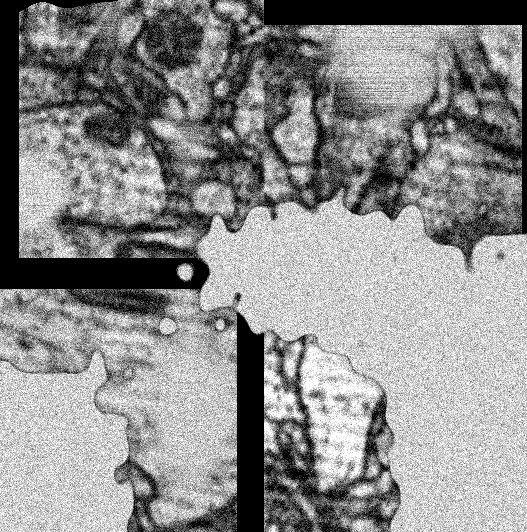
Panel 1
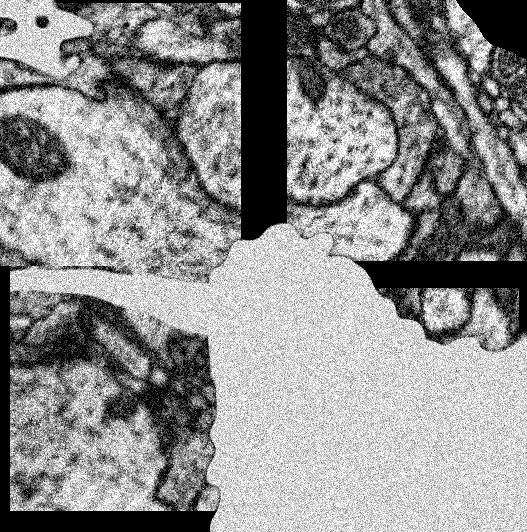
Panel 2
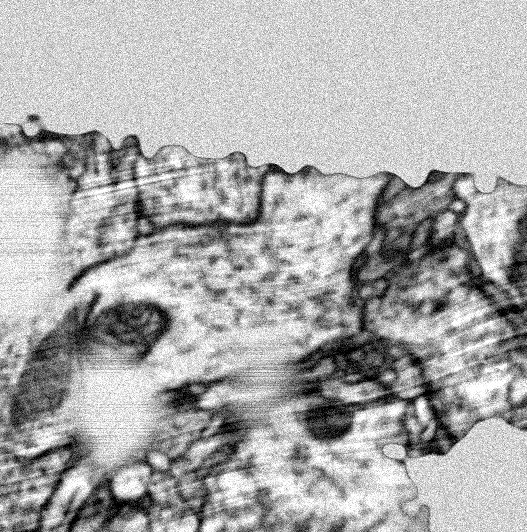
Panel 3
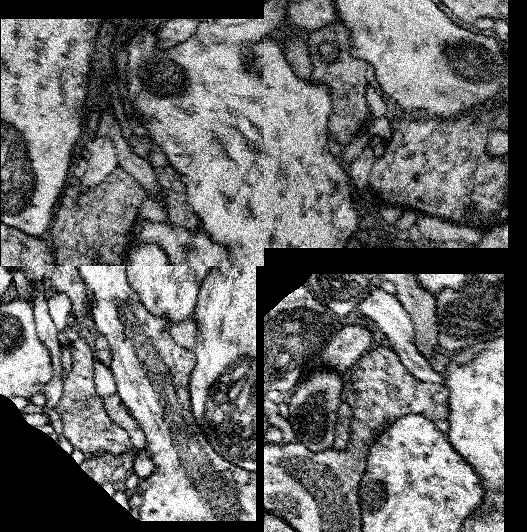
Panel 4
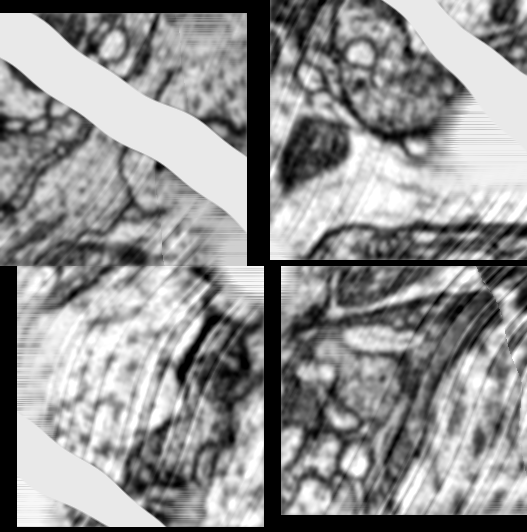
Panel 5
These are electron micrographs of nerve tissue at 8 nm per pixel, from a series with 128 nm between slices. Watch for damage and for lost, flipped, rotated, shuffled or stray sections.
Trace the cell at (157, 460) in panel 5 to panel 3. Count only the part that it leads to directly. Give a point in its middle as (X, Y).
(423, 199)

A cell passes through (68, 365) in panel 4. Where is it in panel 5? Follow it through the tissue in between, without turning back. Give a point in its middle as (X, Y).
(10, 125)

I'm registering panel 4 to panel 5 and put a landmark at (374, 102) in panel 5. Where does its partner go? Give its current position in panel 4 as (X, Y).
(482, 203)

